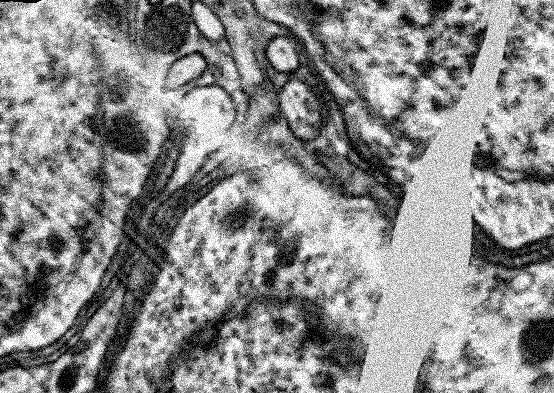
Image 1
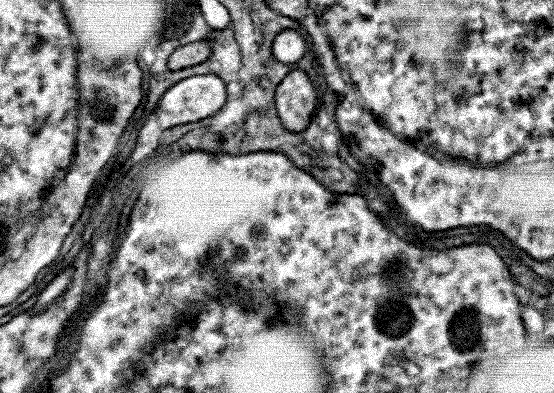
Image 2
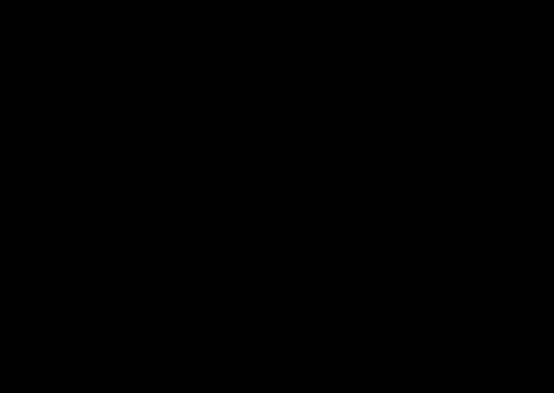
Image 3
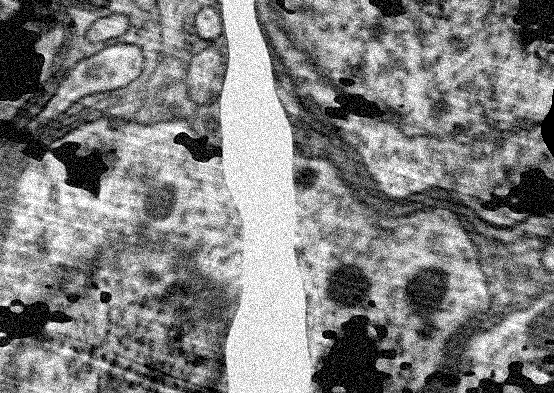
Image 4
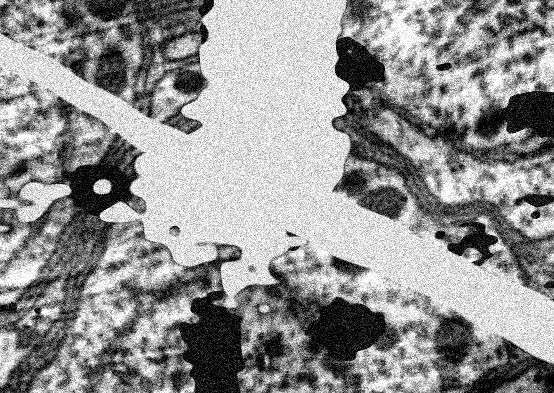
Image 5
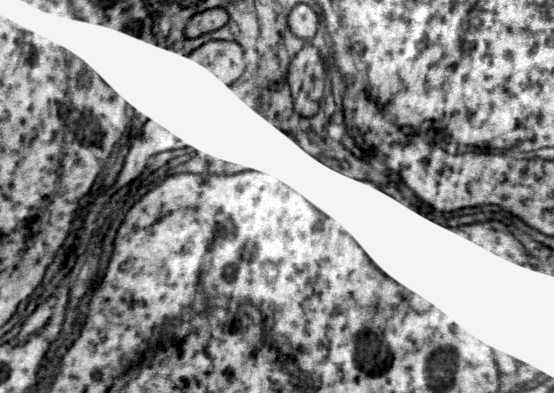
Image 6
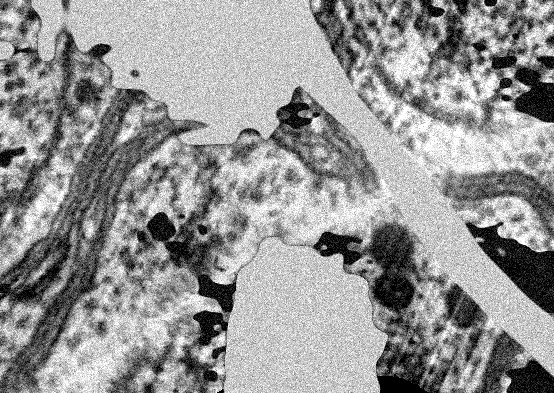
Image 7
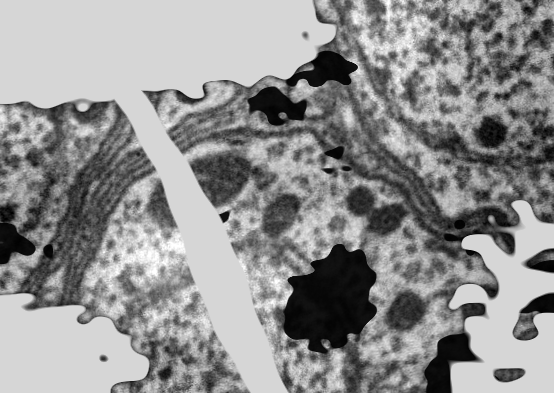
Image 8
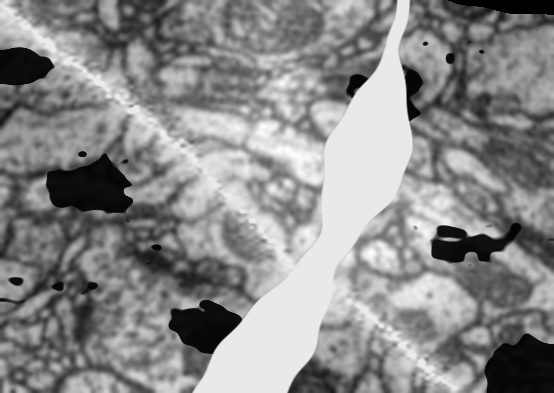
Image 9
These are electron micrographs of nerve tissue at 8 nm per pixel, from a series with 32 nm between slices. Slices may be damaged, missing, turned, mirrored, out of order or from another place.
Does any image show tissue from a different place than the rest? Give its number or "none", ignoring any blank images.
9

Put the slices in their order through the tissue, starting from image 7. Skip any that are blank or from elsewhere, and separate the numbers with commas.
7, 2, 6, 1, 4, 8, 5

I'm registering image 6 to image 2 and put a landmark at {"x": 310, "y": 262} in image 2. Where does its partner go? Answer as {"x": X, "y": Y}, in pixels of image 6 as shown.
{"x": 294, "y": 289}

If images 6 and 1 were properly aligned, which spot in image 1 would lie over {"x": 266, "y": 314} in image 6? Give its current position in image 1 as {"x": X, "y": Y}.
{"x": 309, "y": 311}

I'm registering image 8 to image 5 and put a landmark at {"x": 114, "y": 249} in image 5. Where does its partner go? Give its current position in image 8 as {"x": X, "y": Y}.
{"x": 108, "y": 242}

